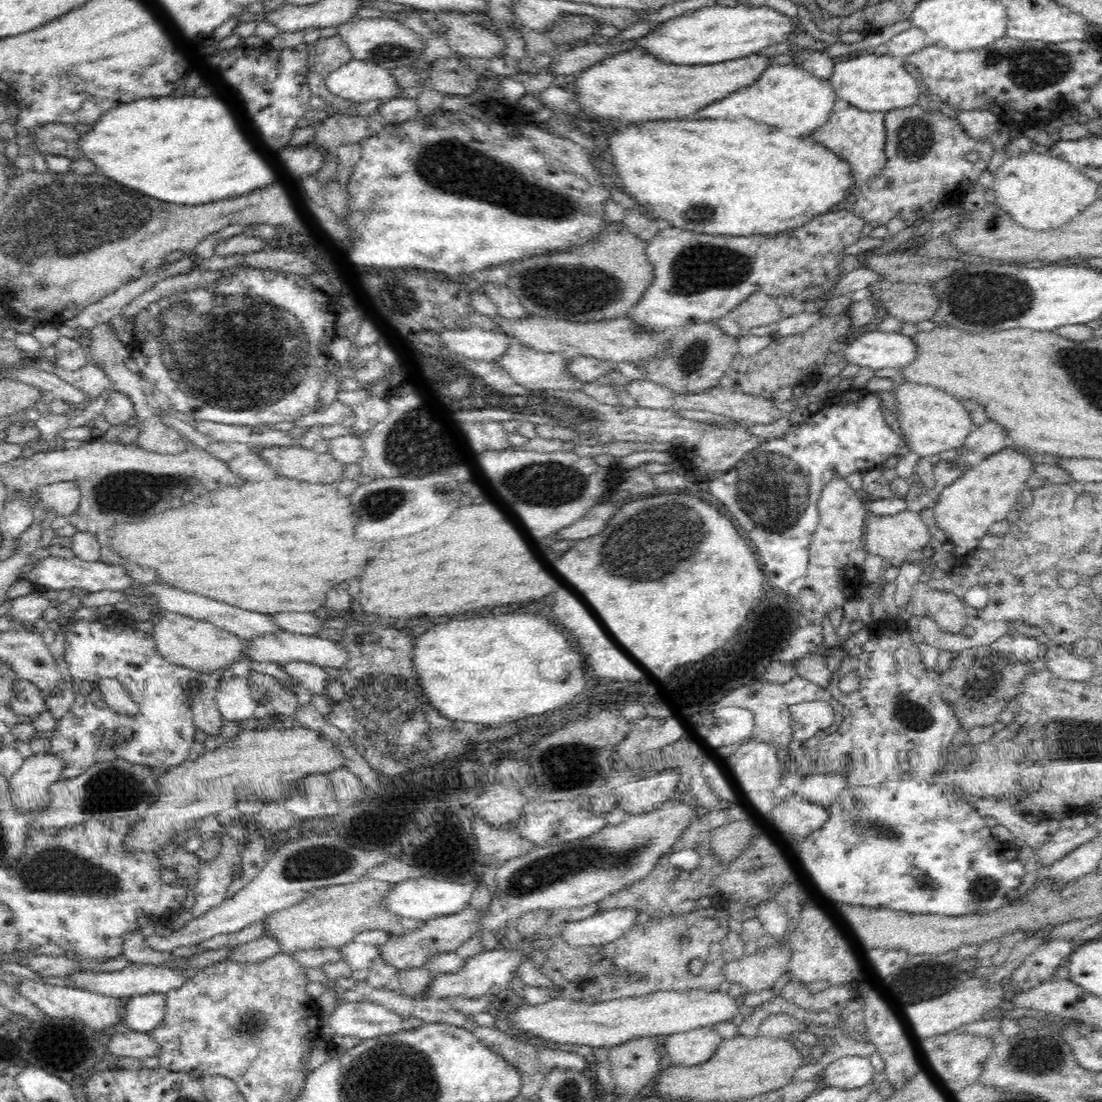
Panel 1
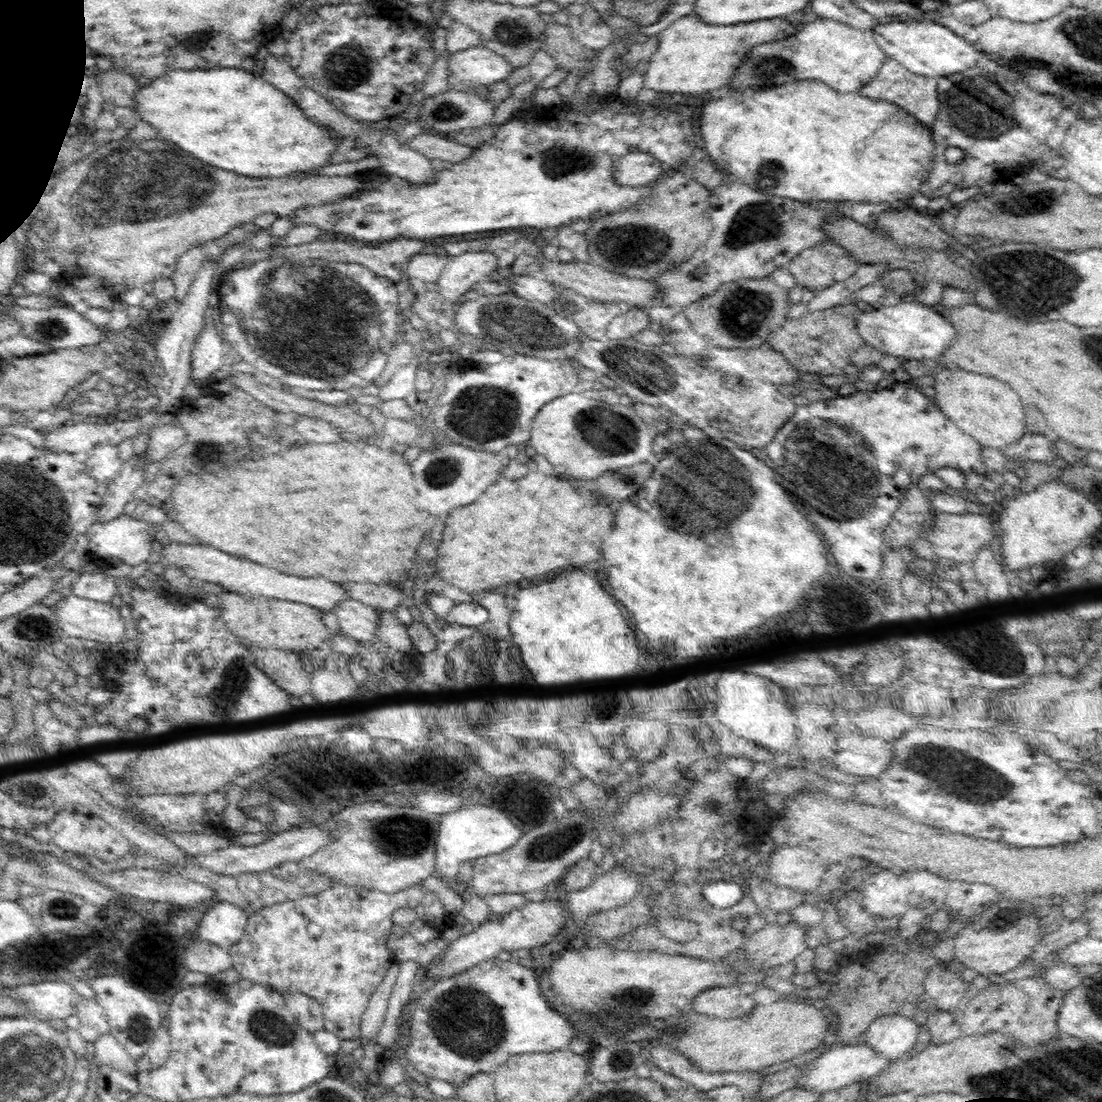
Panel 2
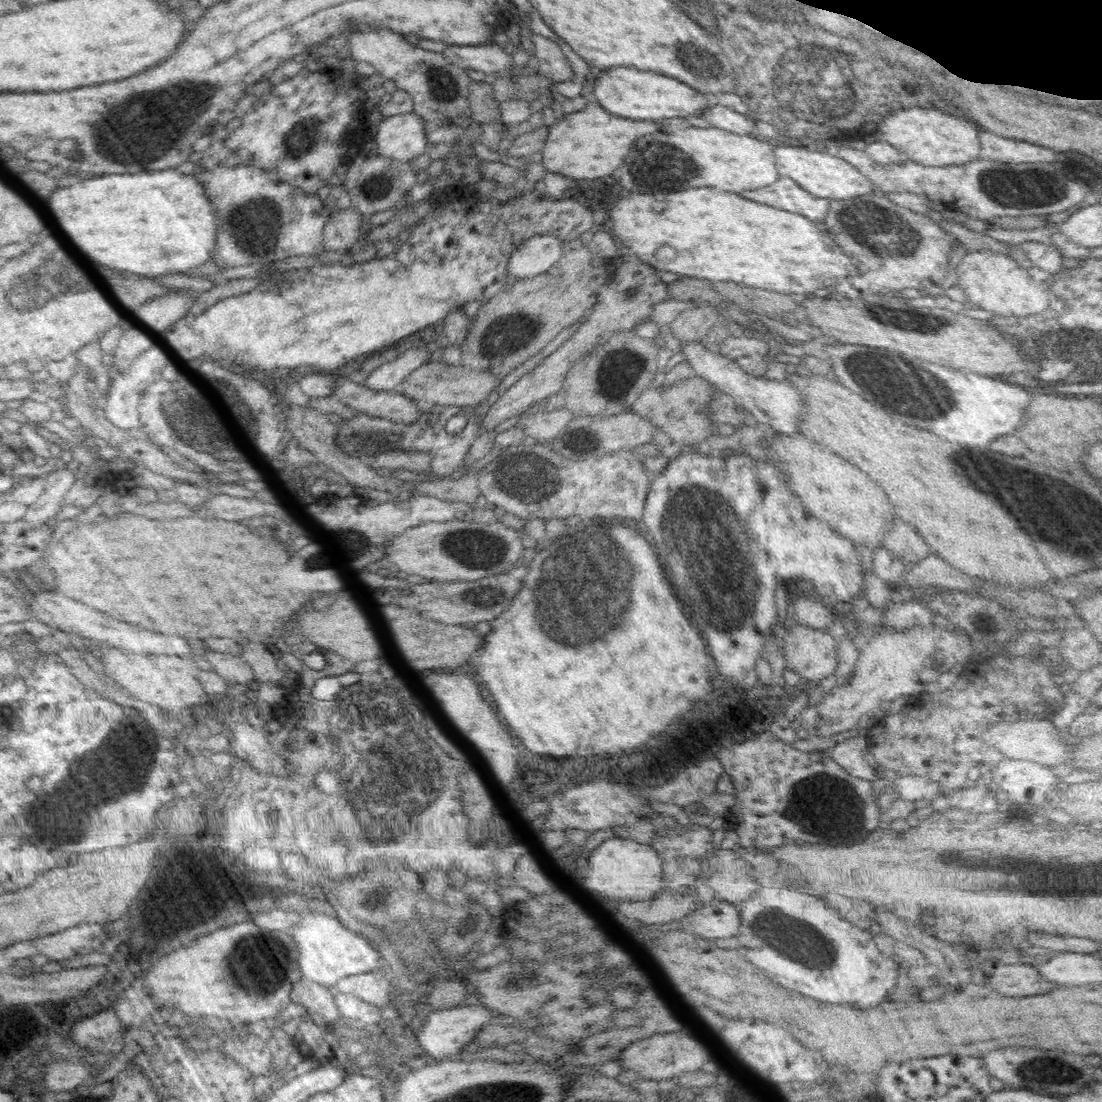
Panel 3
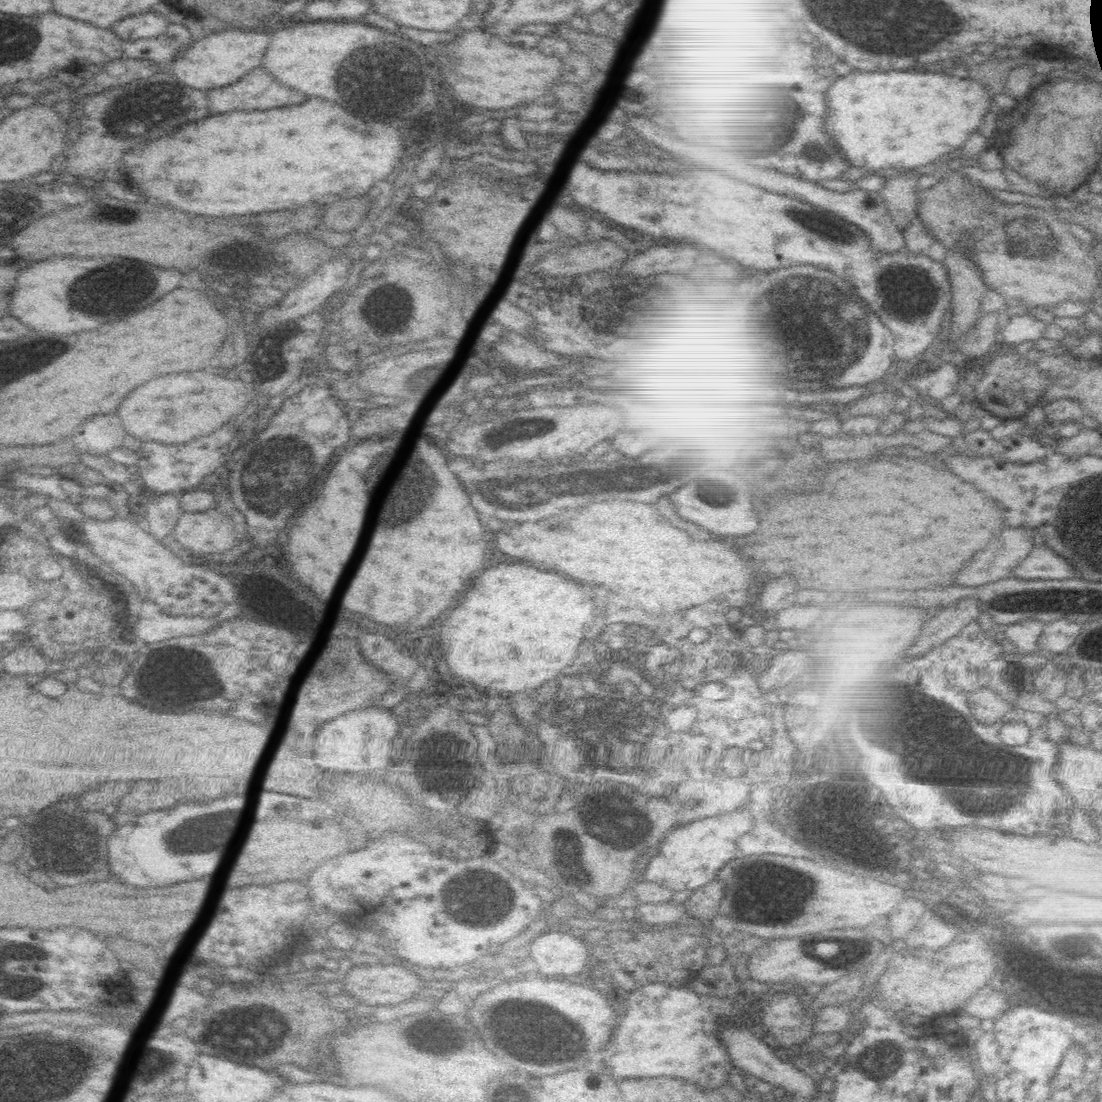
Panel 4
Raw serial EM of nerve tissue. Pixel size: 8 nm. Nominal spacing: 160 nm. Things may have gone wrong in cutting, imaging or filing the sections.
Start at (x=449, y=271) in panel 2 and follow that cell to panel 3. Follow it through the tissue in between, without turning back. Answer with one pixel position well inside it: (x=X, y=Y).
(x=392, y=376)

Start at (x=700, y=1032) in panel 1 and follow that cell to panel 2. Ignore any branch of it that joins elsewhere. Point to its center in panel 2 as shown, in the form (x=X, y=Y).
(x=730, y=1002)

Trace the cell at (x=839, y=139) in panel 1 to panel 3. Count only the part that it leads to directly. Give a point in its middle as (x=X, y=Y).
(x=784, y=195)

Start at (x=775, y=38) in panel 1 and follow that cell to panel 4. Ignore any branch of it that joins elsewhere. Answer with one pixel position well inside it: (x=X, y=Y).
(x=434, y=7)

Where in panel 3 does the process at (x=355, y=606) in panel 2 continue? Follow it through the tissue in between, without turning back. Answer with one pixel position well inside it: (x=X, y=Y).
(x=232, y=668)

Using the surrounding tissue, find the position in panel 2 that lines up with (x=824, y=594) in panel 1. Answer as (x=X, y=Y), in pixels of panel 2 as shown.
(x=901, y=591)

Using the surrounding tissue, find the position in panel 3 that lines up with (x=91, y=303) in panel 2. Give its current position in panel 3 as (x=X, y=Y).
(x=13, y=372)

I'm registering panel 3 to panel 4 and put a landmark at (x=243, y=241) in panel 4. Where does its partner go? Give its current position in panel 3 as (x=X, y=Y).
(x=755, y=307)

